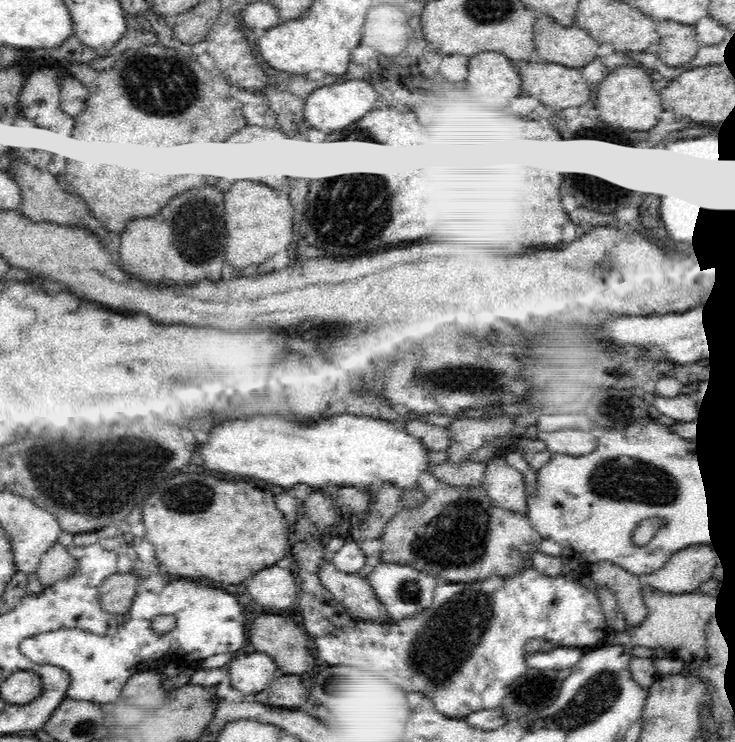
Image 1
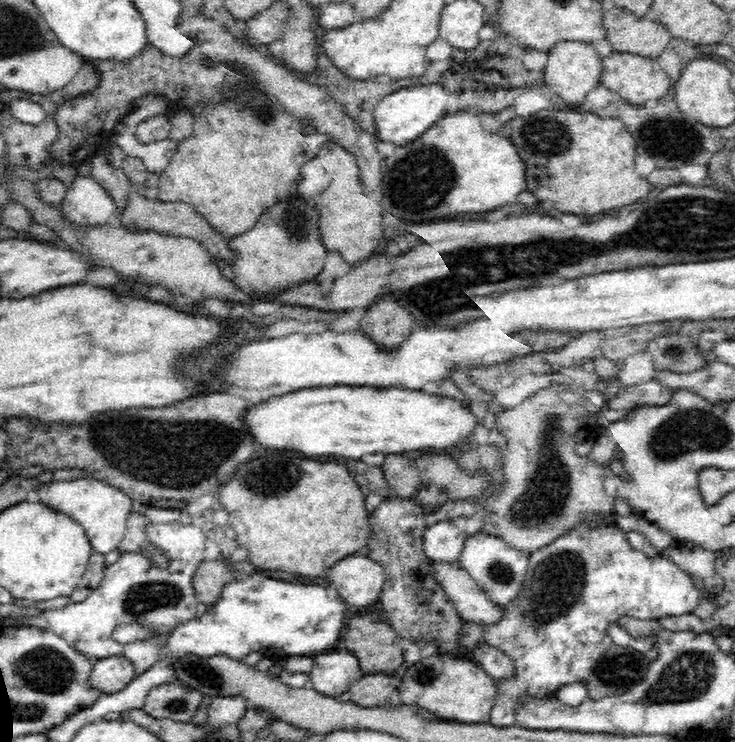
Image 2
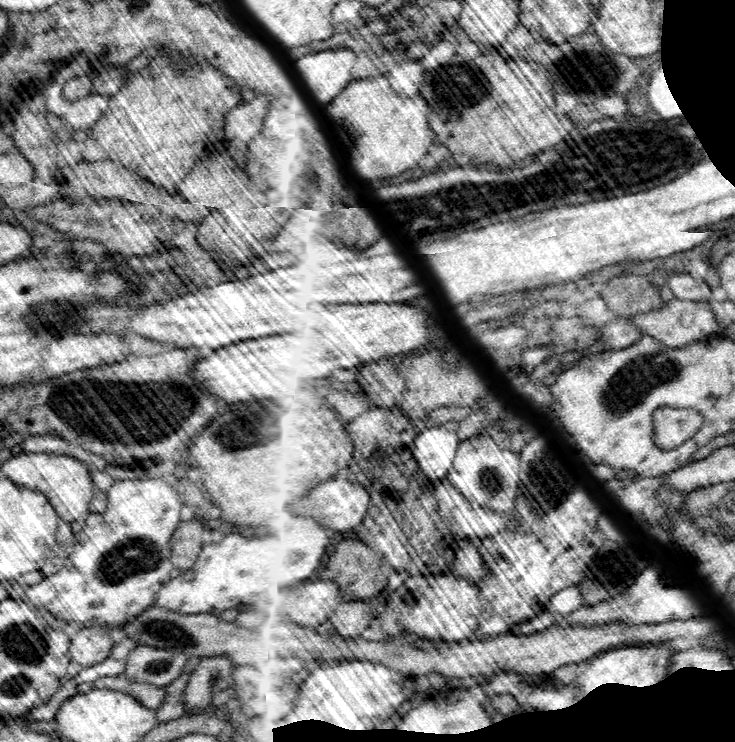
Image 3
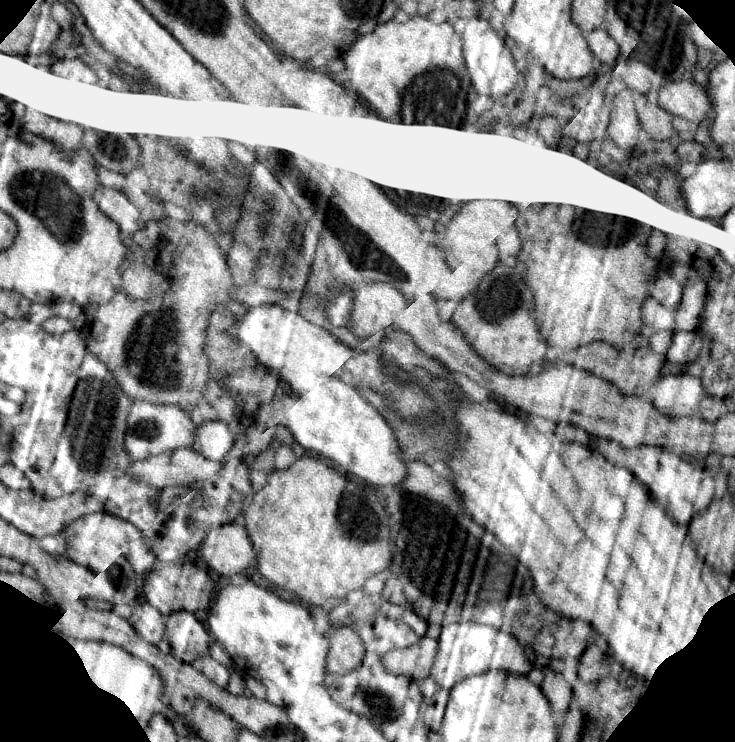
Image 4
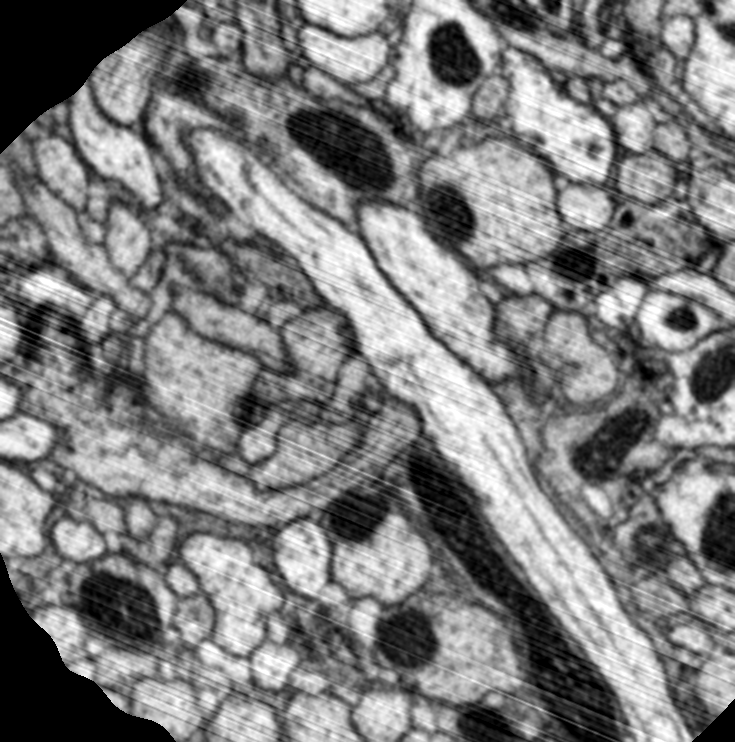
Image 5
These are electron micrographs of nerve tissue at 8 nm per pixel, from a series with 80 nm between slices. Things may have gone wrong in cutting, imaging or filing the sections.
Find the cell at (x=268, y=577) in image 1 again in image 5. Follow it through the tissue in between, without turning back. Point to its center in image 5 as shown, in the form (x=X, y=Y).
(x=581, y=207)

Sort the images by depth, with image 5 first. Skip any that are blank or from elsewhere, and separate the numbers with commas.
5, 3, 2, 4, 1

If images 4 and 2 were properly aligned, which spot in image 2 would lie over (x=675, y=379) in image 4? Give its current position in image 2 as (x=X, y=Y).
(x=102, y=184)

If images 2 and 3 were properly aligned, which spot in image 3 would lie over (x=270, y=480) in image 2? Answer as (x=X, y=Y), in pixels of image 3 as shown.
(x=245, y=429)

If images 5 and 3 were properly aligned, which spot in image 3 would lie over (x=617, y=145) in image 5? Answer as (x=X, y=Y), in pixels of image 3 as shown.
(x=314, y=579)

